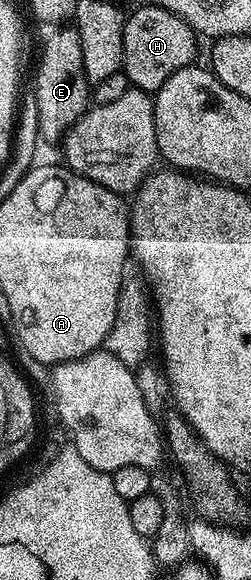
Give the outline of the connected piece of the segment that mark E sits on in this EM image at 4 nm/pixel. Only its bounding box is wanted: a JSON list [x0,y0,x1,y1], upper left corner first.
[32,25,90,139]

